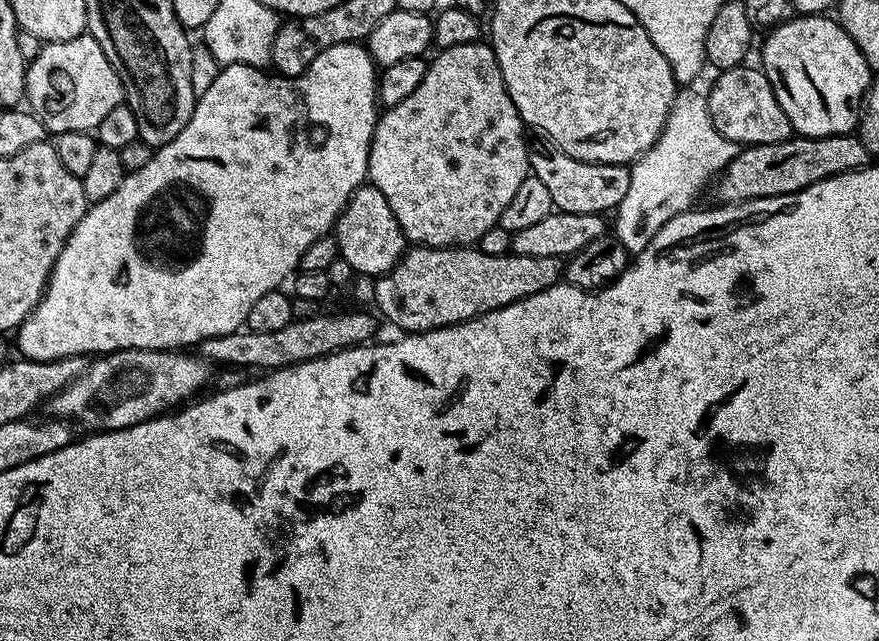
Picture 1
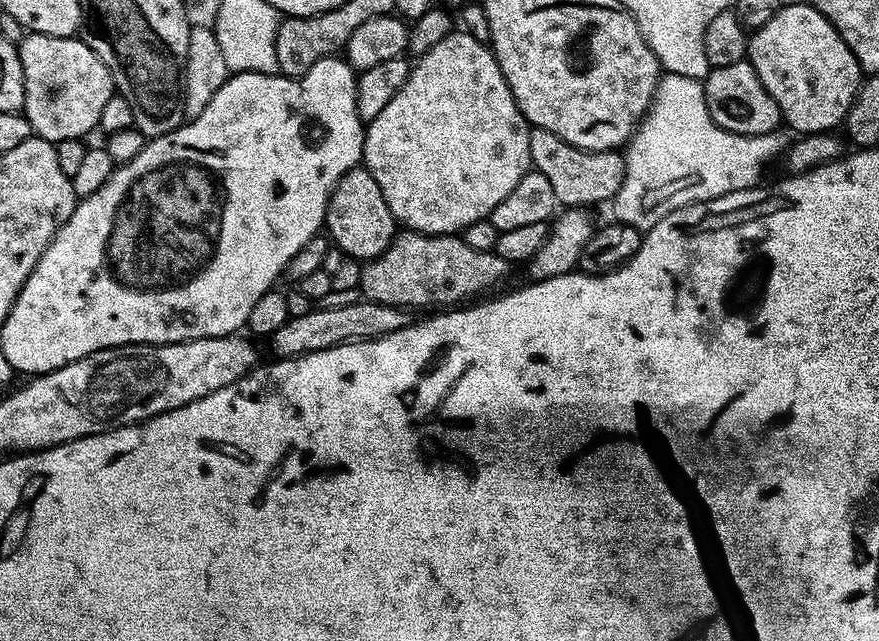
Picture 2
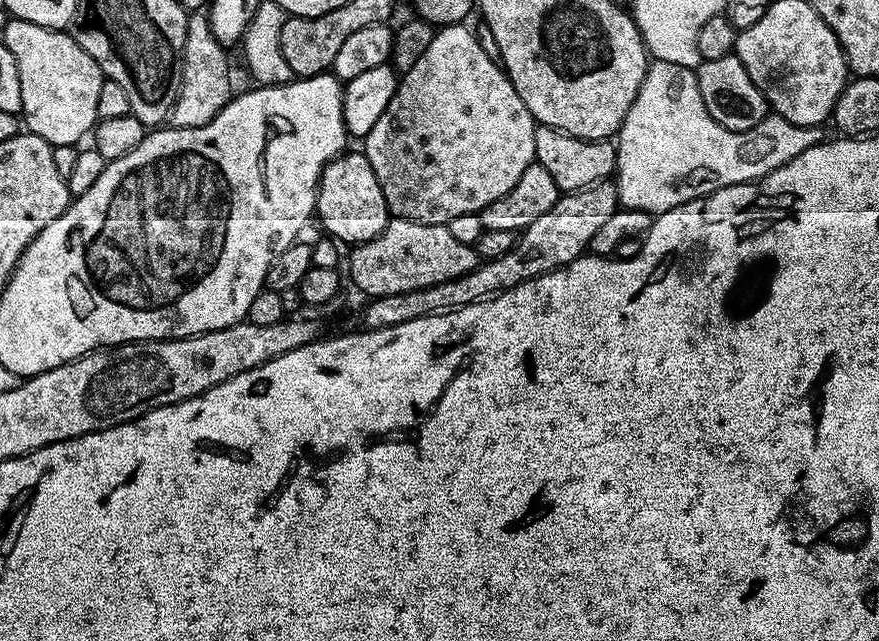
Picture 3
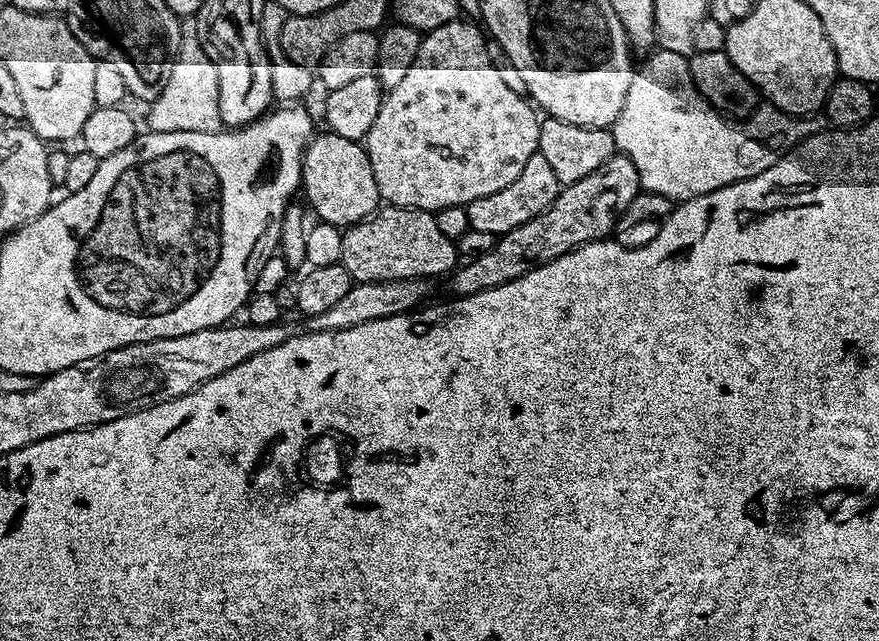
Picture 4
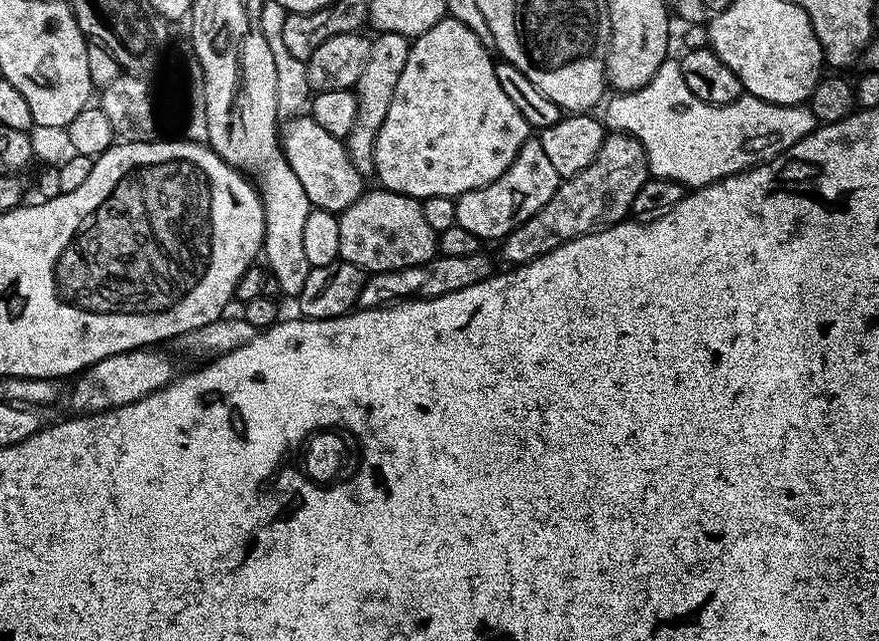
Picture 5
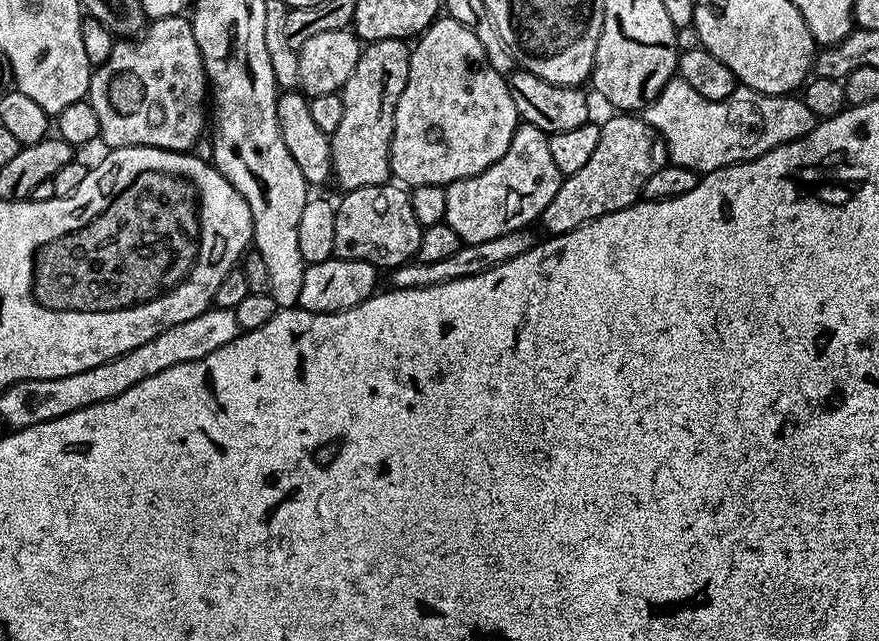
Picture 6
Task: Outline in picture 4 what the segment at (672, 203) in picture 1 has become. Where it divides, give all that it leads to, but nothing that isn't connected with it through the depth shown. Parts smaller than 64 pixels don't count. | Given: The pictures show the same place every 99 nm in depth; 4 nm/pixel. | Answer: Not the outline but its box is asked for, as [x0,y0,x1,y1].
[610,47,822,202]

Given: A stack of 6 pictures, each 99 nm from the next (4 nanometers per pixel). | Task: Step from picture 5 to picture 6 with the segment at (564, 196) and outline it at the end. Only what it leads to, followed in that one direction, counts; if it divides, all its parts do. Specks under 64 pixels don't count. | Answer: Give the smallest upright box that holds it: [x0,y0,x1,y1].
[542,114,669,236]

